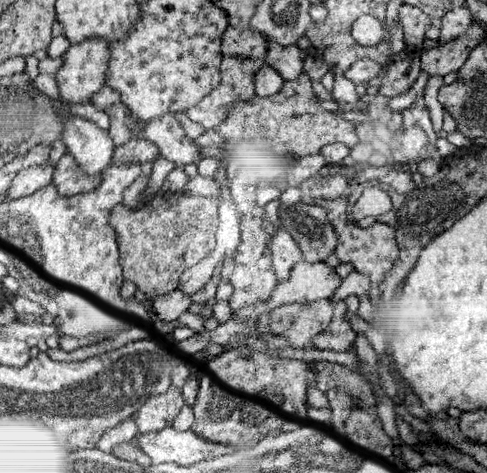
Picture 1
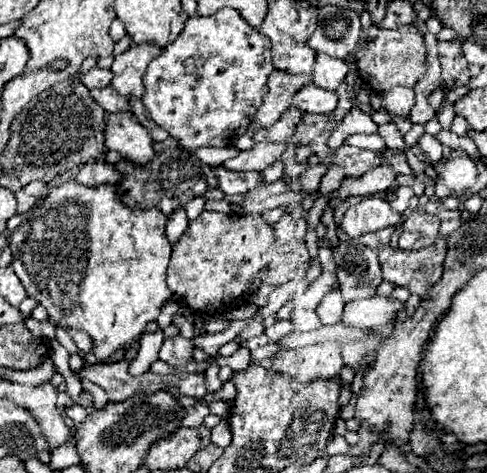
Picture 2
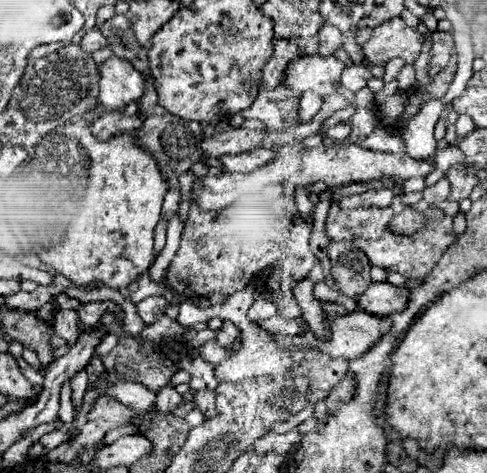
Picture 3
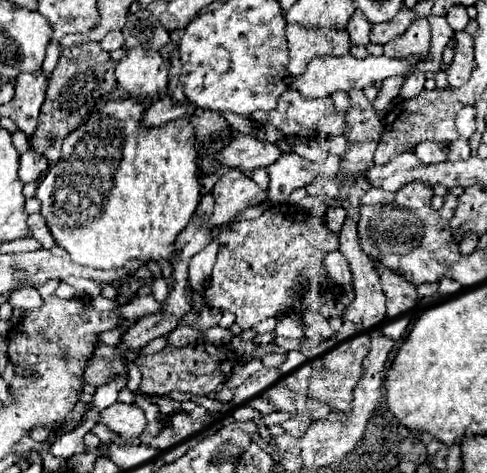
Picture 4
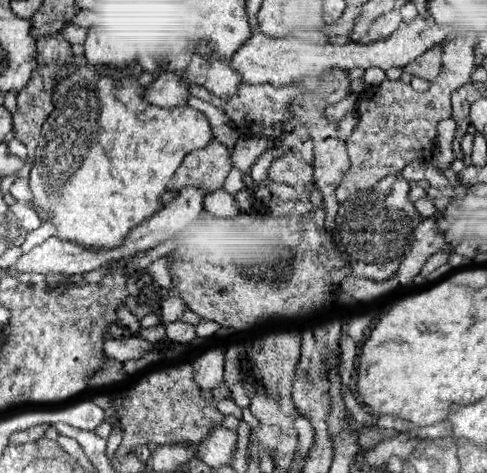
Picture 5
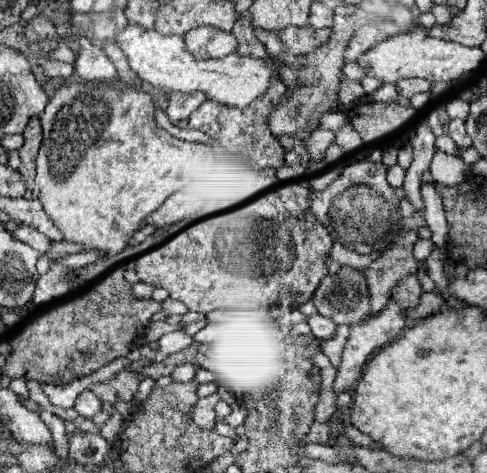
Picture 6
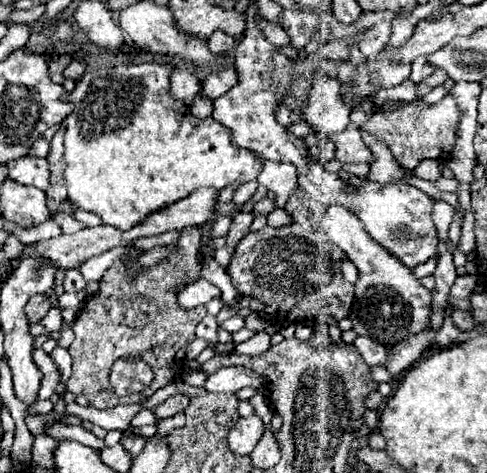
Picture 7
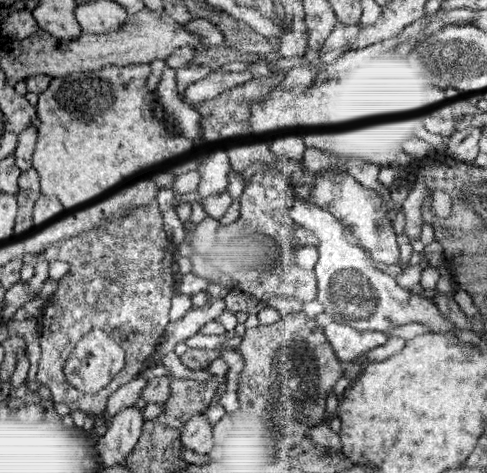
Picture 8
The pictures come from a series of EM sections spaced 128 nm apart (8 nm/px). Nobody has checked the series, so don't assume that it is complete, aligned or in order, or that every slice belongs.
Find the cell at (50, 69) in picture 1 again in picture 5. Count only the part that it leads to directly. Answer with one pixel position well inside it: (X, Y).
(76, 35)

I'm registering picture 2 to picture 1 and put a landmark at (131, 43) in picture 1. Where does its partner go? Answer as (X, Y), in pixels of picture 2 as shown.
(183, 62)

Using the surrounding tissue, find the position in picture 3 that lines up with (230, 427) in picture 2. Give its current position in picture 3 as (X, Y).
(208, 399)

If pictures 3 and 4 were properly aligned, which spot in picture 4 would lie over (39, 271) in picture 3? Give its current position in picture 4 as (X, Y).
(70, 274)

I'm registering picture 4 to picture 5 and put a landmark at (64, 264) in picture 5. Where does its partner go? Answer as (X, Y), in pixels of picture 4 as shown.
(86, 270)

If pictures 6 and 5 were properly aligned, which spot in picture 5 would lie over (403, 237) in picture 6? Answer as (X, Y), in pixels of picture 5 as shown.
(415, 252)

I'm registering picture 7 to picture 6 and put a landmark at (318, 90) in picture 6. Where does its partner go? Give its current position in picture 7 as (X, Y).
(346, 87)

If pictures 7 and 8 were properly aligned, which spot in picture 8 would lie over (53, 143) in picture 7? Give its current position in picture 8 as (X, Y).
(23, 146)

